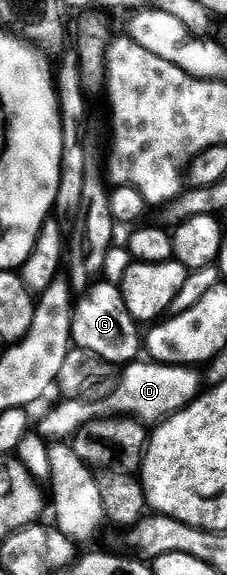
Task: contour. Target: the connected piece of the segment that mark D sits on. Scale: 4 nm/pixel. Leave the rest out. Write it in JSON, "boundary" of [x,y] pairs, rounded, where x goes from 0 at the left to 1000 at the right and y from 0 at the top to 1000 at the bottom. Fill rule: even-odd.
{"boundary":[[[595,626],[568,631],[507,659],[498,678],[449,694],[286,694],[159,734],[159,751],[220,769],[264,769],[308,760],[379,736],[441,727],[559,725],[630,737],[731,732],[793,711],[784,683],[802,664],[784,659],[789,638],[731,637],[718,630]]]}

